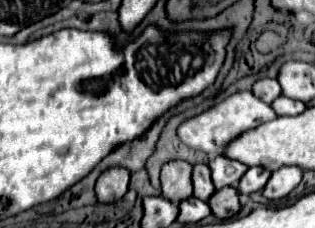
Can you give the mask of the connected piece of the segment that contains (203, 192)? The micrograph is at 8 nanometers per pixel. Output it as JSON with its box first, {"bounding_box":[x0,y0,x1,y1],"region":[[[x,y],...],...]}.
{"bounding_box":[193,164,215,202],"region":[[[195,164],[193,166],[193,196],[207,202],[213,192],[215,192],[215,186],[211,182],[209,166],[207,164]]]}

